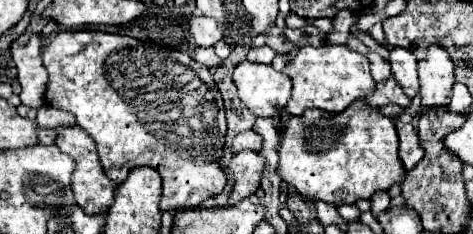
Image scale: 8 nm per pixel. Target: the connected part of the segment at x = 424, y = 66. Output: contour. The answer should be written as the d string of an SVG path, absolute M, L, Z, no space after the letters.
M437 44L427 48L427 58L419 60L419 80L421 80L421 104L425 108L447 106L451 98L453 64L447 52Z

